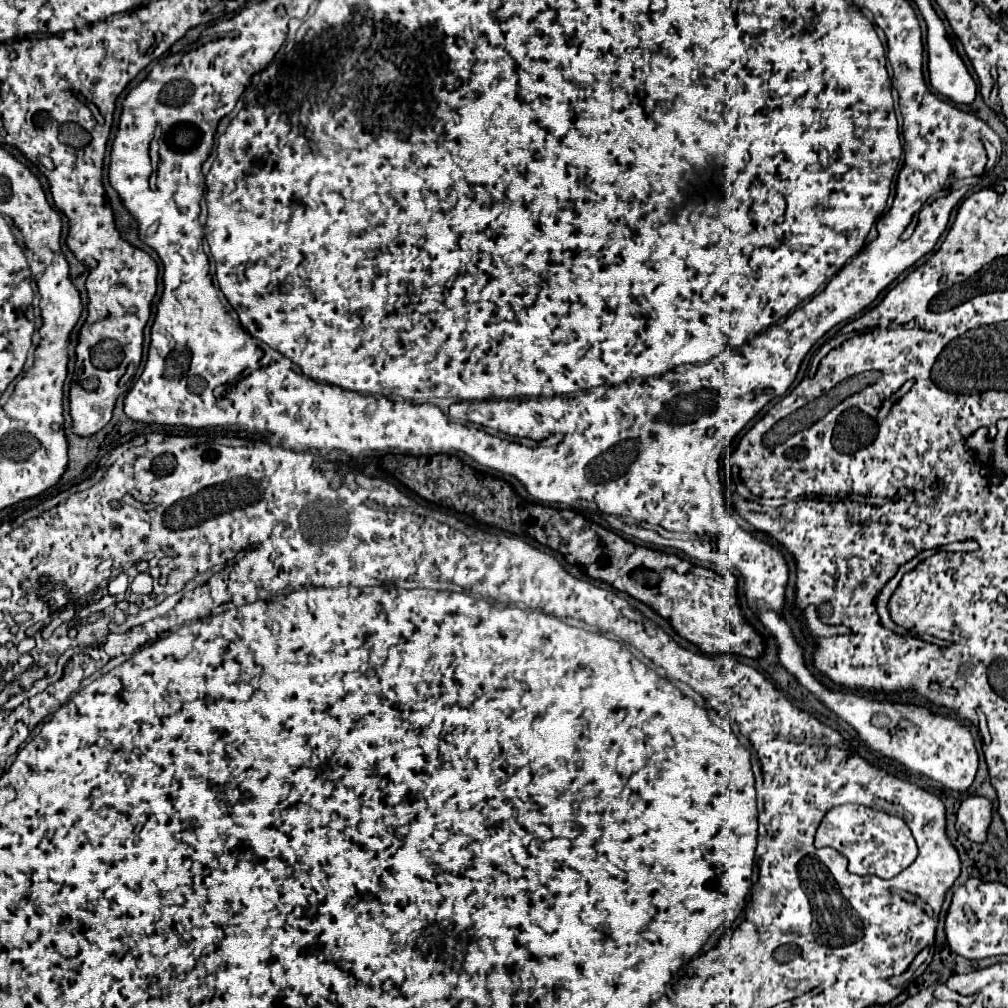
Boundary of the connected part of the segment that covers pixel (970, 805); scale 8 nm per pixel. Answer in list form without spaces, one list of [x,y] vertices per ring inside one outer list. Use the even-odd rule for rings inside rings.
[[[969,796],[961,802],[957,812],[957,826],[967,826],[967,838],[975,842],[987,840],[987,830],[991,824],[991,810],[993,804],[989,798],[983,796]]]

